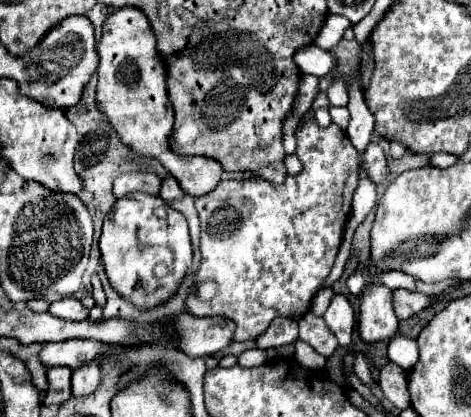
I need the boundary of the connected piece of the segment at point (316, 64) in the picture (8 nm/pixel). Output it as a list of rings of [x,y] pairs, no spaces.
[[[312,44],[312,46],[296,52],[296,64],[300,66],[300,70],[304,74],[322,78],[322,76],[332,74],[338,68],[338,58],[332,52],[322,50],[320,46]]]

